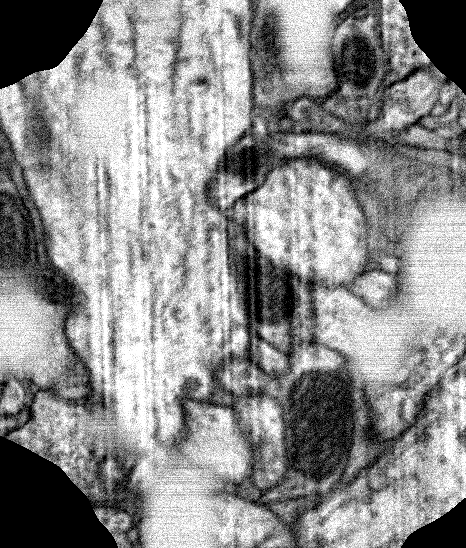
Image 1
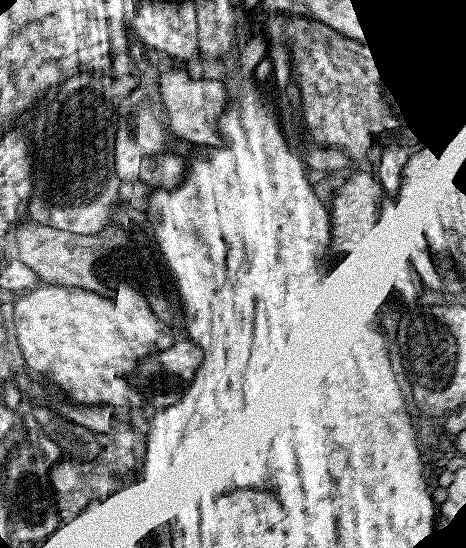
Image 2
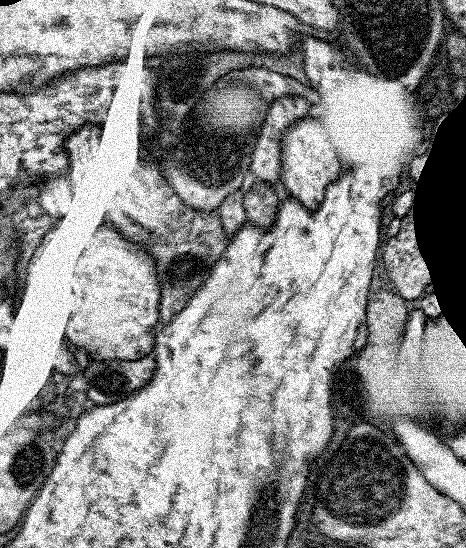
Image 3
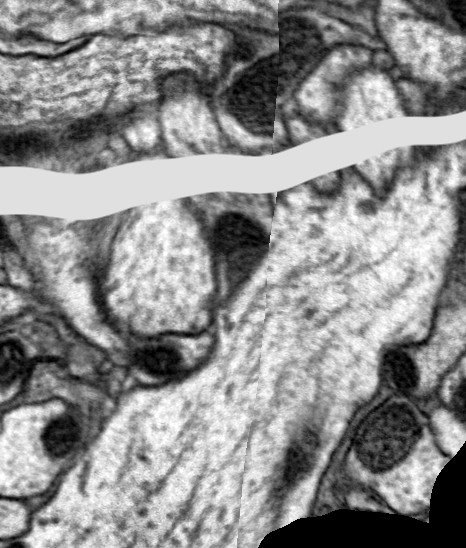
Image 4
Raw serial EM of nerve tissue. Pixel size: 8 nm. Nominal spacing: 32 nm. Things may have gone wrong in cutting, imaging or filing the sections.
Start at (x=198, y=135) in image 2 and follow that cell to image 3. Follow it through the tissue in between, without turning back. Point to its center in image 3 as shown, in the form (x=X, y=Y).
(x=309, y=161)

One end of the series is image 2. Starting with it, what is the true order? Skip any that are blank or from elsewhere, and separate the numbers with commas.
2, 1, 4, 3

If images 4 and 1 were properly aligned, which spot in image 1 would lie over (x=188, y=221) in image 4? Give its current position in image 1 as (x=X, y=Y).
(x=312, y=276)

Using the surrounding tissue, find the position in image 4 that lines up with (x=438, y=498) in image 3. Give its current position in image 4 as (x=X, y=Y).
(x=438, y=457)

